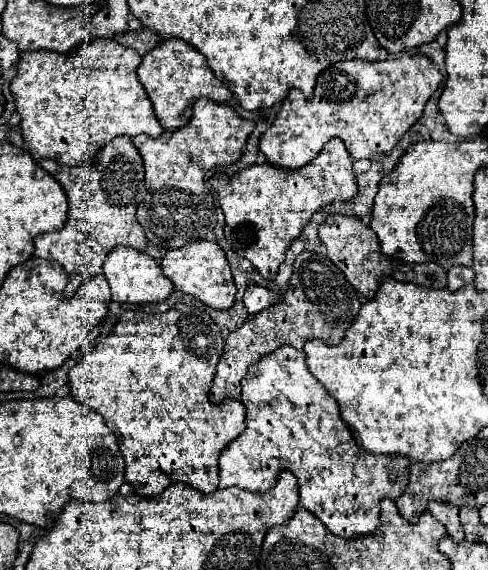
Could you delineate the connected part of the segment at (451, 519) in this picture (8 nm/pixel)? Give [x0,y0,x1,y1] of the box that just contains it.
[428,503,464,541]

